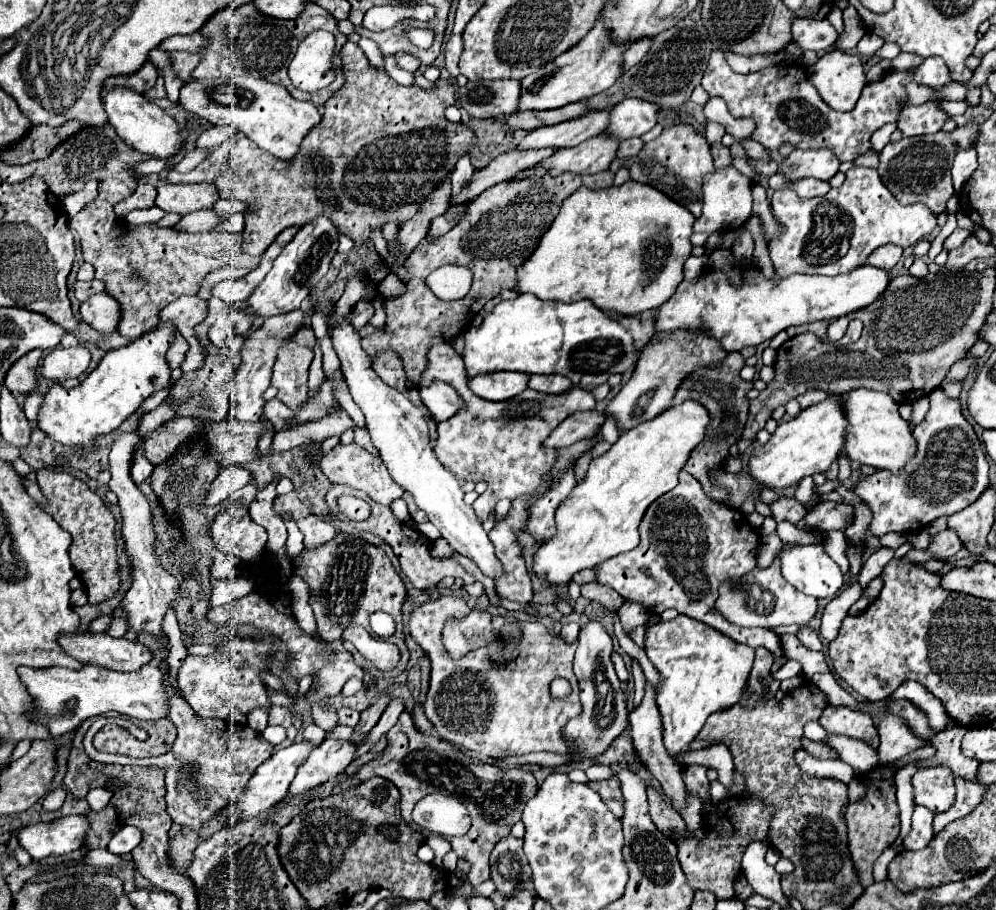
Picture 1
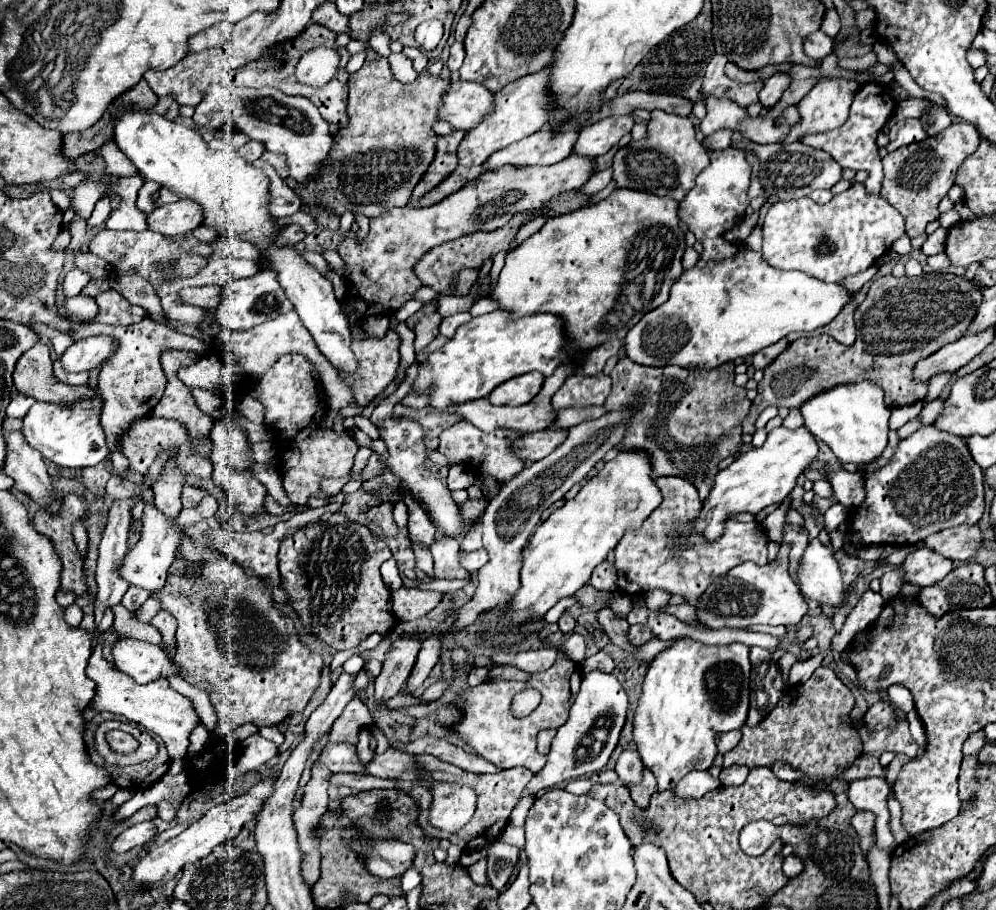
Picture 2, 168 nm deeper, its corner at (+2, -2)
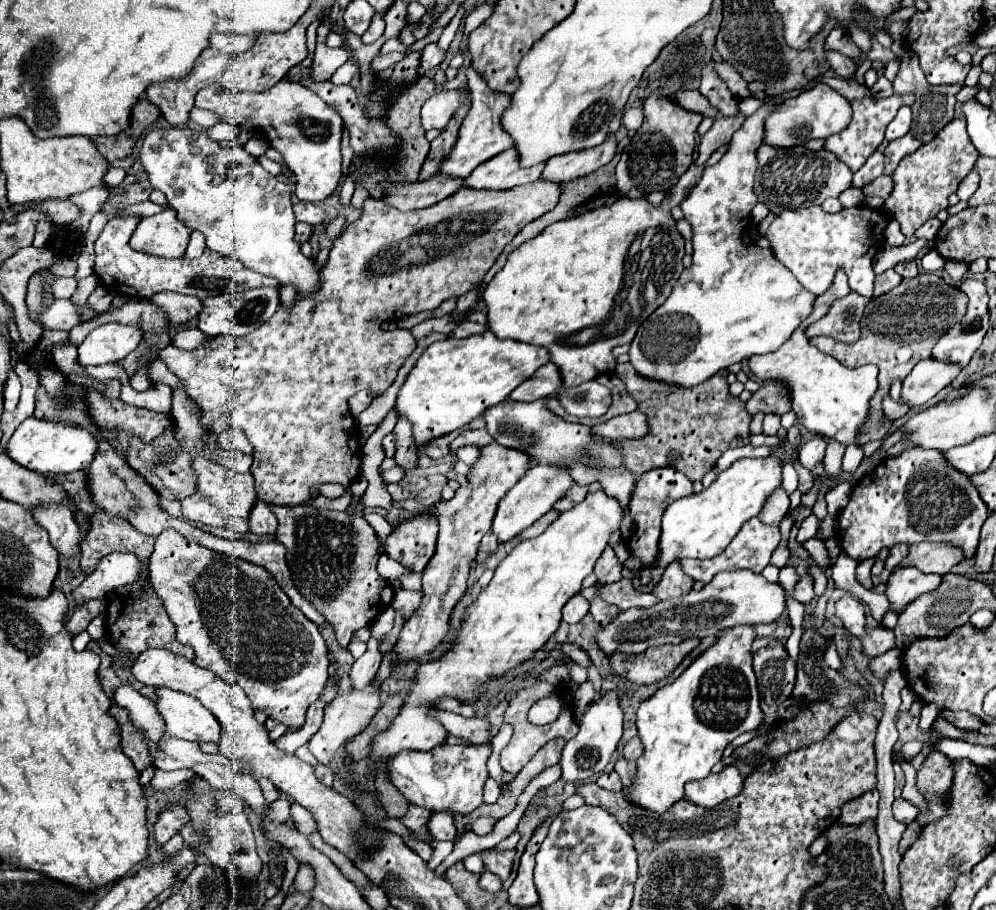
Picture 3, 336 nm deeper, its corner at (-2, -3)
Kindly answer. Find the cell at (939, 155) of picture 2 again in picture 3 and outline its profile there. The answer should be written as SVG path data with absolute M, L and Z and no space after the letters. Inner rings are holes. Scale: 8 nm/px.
M953 119L943 127L937 137L917 149L911 155L905 155L901 163L897 165L893 173L893 191L889 199L885 201L885 213L891 219L897 219L901 223L901 231L905 237L913 237L913 233L931 217L935 217L941 209L947 209L947 197L957 191L957 185L961 179L973 169L975 159L979 157L975 145L971 143L967 129L965 129L965 119Z

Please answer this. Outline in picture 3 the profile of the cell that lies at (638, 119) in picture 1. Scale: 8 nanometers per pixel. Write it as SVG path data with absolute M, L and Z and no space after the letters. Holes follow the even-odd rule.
M607 133L605 141L597 147L591 149L579 149L579 151L571 151L565 155L555 155L547 161L545 171L541 177L545 177L547 181L559 181L559 183L567 183L569 179L575 177L583 177L599 167L603 167L607 161L613 159L617 151L617 139L615 133Z

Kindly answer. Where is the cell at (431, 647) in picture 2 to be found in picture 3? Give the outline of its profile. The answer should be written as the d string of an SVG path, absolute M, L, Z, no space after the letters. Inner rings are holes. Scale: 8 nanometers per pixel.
M533 465L515 487L507 491L507 495L499 501L495 519L493 519L493 533L499 539L499 543L513 541L523 529L531 527L539 517L543 517L547 511L553 509L553 505L565 497L565 493L575 485L571 473L567 467L559 465Z

